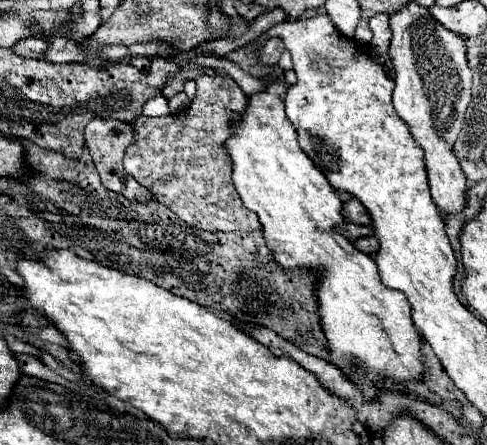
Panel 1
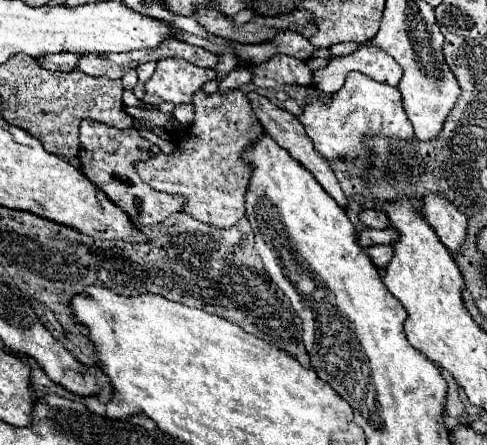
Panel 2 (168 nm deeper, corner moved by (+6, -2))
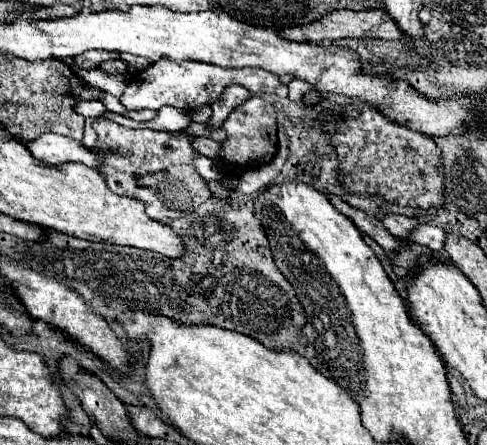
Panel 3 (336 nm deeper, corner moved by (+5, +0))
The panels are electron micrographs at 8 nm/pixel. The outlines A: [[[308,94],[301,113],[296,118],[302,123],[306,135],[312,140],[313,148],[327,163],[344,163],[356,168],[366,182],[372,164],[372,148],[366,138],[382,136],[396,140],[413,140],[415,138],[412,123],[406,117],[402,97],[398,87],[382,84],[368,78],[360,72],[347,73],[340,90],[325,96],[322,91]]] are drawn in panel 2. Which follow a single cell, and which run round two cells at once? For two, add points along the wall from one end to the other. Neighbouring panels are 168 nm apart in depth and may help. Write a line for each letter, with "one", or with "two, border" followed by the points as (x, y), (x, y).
A: one

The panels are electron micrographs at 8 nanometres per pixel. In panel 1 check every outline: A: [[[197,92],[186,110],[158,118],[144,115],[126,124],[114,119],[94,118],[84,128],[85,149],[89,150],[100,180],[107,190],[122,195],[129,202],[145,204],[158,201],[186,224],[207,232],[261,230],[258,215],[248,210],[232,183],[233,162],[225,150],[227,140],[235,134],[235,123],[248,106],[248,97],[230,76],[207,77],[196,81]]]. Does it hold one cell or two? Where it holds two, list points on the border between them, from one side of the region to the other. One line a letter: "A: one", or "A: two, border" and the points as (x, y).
A: two, border (131, 124), (135, 142), (125, 150), (122, 167), (144, 185), (155, 200)

